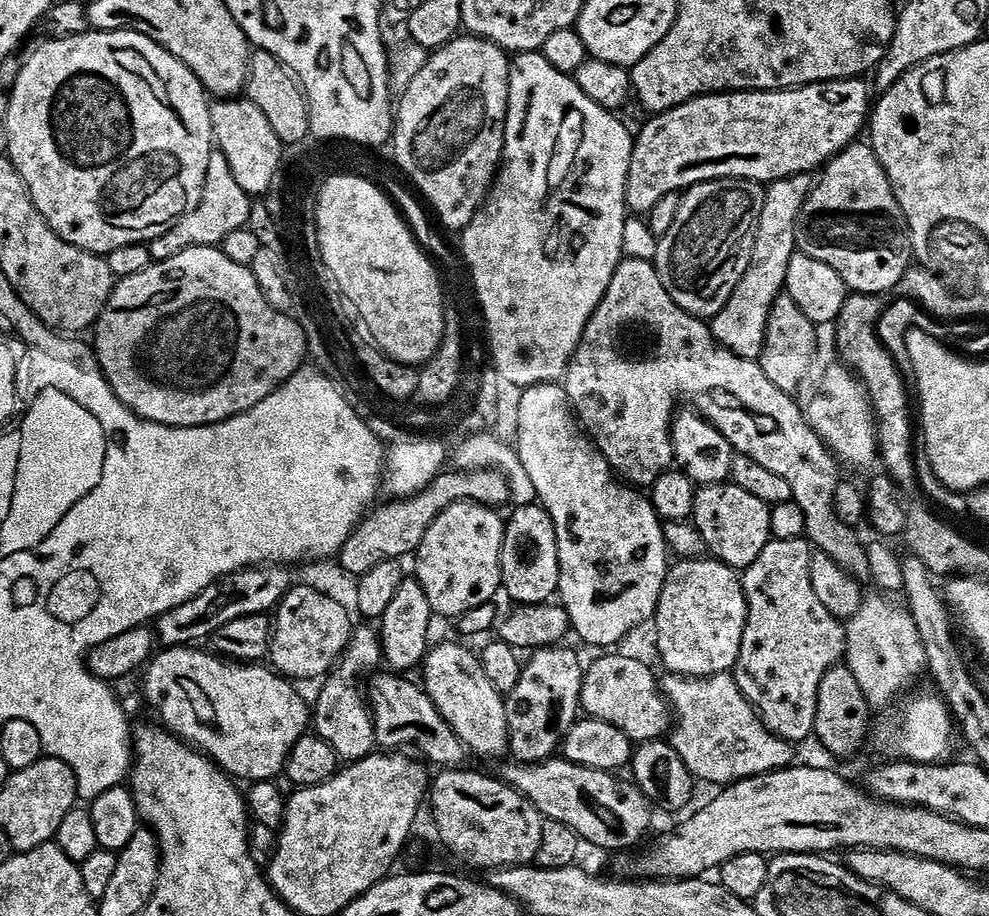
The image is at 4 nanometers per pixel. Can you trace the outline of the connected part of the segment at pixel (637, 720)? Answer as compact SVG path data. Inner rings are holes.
M607 654L598 662L590 666L590 670L584 673L584 685L580 690L581 709L591 719L601 720L616 726L622 730L633 742L645 740L658 740L669 735L674 724L672 709L667 700L664 699L661 681L656 680L655 671L651 667L643 665L642 662L634 662L633 659L622 658L615 654Z

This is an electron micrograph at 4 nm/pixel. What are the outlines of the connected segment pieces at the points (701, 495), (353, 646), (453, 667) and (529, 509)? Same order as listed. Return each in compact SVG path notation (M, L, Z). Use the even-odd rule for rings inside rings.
M725 482L697 487L690 520L696 525L698 534L702 534L705 549L715 559L743 570L760 559L762 550L766 550L769 540L773 539L771 517L771 507L762 502L762 498L754 498L754 494L742 490L742 486Z
M372 626L364 627L368 628L357 627L353 631L343 659L323 681L324 689L321 690L316 704L314 700L315 735L321 736L344 762L365 760L367 756L373 755L377 747L376 728L372 724L370 705L361 689L360 692L356 689L356 683L359 682L360 676L367 677L381 667L384 649L380 647L379 631Z
M440 644L425 656L422 665L422 687L434 706L444 716L444 721L468 749L480 756L500 756L510 748L508 715L504 709L505 697L486 678L484 666L475 651L460 644Z
M539 503L520 508L507 521L504 541L500 551L500 583L503 591L517 605L547 605L548 599L557 595L560 587L560 559L556 527L550 514Z

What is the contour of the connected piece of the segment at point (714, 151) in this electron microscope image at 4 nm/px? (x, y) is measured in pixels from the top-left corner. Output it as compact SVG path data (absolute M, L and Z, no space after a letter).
M857 78L854 80L832 80L829 84L807 84L801 88L783 88L777 92L718 92L707 96L695 96L692 100L680 104L676 108L671 108L668 112L661 112L653 115L652 120L644 129L640 136L635 137L632 146L632 161L630 162L630 174L626 182L626 198L629 209L633 213L641 212L647 214L662 198L683 193L694 184L705 184L711 180L753 180L755 184L770 185L775 180L785 180L788 176L799 176L801 174L812 174L823 169L824 165L836 155L843 152L849 144L857 139L860 131L865 131L870 120L870 100L868 104L868 84L867 79Z

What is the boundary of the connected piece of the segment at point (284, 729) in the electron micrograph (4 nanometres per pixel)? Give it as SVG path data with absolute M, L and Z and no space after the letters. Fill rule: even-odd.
M196 646L164 648L147 665L144 672L148 672L144 676L144 696L149 706L156 708L160 715L159 723L173 736L180 737L185 744L195 745L229 777L247 782L275 781L285 771L293 746L309 731L309 701L307 704L296 693L297 685L293 681L277 674L271 667L243 666L229 662L211 651L200 650Z

